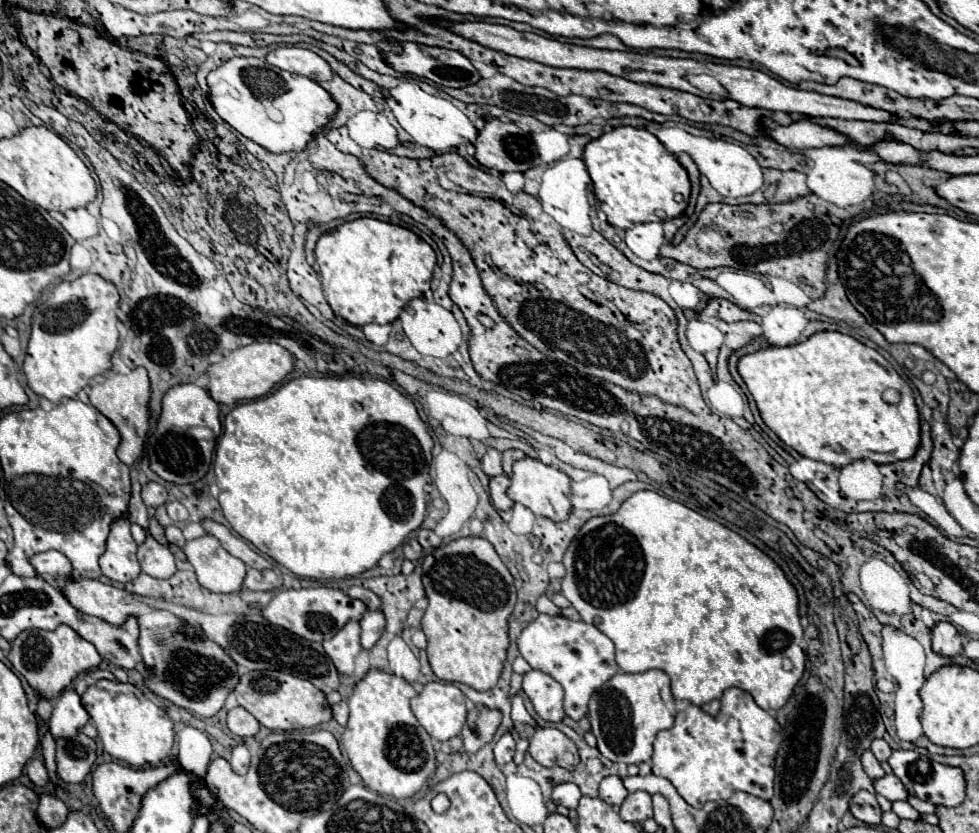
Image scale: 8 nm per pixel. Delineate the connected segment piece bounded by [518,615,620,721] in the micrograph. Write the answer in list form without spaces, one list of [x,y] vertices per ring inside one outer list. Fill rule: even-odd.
[[[538,615],[518,637],[518,651],[538,669],[554,677],[564,689],[564,711],[570,719],[580,721],[588,713],[588,701],[612,675],[618,673],[614,659],[614,643],[594,625],[584,621],[572,621],[562,615]]]

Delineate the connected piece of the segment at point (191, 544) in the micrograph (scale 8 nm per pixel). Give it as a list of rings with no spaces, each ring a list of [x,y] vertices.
[[[204,535],[188,541],[184,553],[206,589],[232,593],[232,589],[242,587],[246,565],[238,557],[232,557],[214,537]]]

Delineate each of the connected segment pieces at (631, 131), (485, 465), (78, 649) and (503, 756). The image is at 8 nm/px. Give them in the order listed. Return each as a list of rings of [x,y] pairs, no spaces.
[[[616,127],[600,139],[592,139],[584,151],[584,163],[592,177],[596,199],[614,227],[630,229],[638,223],[672,219],[686,209],[691,192],[688,173],[648,129]]]
[[[488,449],[484,459],[482,459],[482,469],[488,475],[488,479],[502,475],[502,463],[500,463],[500,453],[496,449]]]
[[[60,625],[54,631],[42,631],[42,629],[30,629],[20,633],[10,649],[10,663],[12,667],[28,681],[28,685],[34,689],[38,697],[44,697],[48,701],[56,699],[62,689],[66,689],[72,679],[80,673],[92,671],[102,663],[100,653],[92,643],[82,639],[72,627]]]
[[[504,733],[504,735],[498,739],[498,743],[494,745],[494,757],[496,757],[498,767],[502,767],[504,763],[512,761],[512,757],[514,757],[514,747],[516,747],[516,741],[514,741],[514,737],[512,737],[510,733]]]

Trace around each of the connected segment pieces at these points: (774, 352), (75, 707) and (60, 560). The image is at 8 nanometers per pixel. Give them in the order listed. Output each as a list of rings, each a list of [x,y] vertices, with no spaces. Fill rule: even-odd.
[[[820,331],[798,345],[766,347],[742,357],[738,363],[738,371],[752,397],[756,399],[764,423],[788,447],[796,449],[808,459],[822,461],[832,467],[844,467],[858,459],[872,459],[876,461],[876,465],[886,465],[910,459],[920,447],[920,419],[914,405],[912,389],[896,375],[894,367],[876,349],[866,347],[850,335],[838,331]],[[856,357],[864,357],[864,361],[876,361],[880,369],[888,369],[888,373],[892,373],[892,381],[896,381],[896,389],[902,395],[900,403],[884,405],[884,401],[864,401],[864,405],[856,405],[856,401],[852,401],[852,369],[856,369]]]
[[[66,689],[54,705],[50,717],[50,731],[54,737],[74,737],[86,723],[90,715],[86,713],[80,695],[74,689]]]
[[[60,551],[38,553],[36,557],[32,557],[32,565],[36,567],[36,571],[40,575],[50,575],[56,581],[66,581],[66,579],[72,579],[76,575],[70,559],[66,555],[62,555]]]

